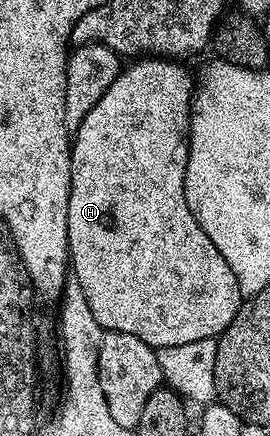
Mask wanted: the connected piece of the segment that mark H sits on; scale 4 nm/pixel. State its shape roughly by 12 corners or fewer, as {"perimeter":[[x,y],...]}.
{"perimeter":[[119,69],[73,131],[103,331],[217,338],[244,295],[184,196],[196,78]]}

